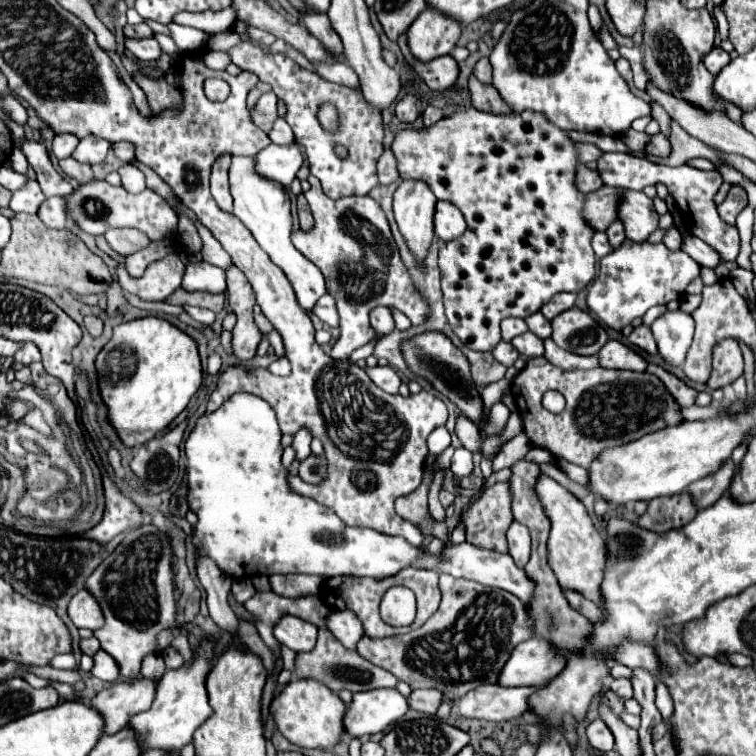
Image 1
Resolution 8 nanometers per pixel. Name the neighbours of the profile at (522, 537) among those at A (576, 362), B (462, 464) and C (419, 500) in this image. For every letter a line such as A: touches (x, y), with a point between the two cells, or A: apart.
A: apart
B: apart
C: apart

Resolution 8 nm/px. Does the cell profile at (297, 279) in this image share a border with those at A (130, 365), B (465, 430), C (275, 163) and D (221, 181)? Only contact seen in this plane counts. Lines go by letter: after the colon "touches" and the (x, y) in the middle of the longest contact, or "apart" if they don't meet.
A: apart
B: apart
C: touches (266, 176)
D: touches (228, 184)

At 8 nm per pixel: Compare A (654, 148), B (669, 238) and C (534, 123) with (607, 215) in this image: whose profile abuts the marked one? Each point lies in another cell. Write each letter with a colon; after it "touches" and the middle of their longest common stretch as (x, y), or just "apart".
A: apart
B: apart
C: touches (584, 217)

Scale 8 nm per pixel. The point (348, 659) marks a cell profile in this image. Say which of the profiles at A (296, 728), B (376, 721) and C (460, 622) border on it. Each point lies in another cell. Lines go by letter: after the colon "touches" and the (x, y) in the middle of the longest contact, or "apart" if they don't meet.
A: touches (319, 682)
B: touches (374, 688)
C: touches (377, 665)

